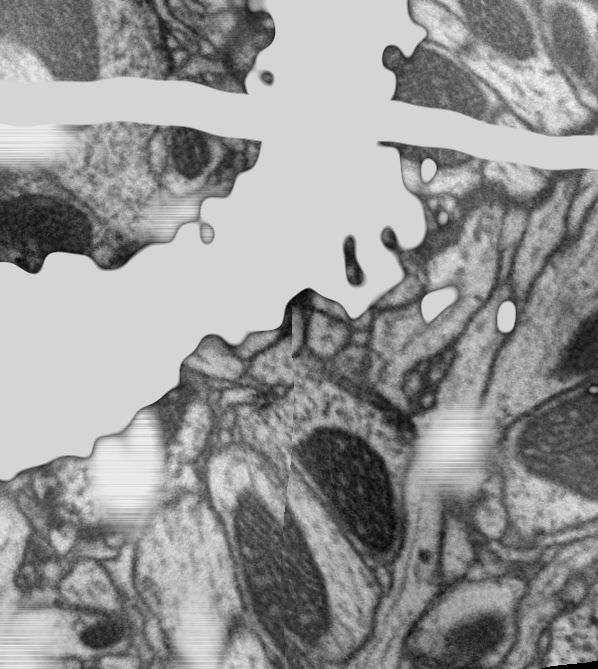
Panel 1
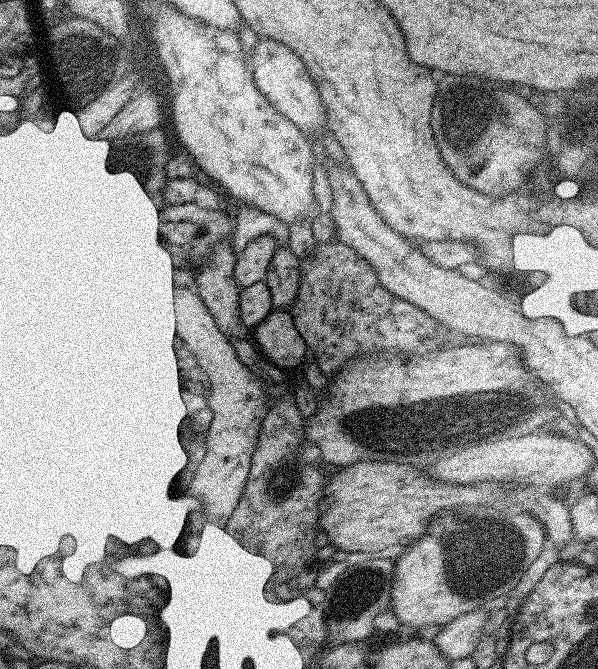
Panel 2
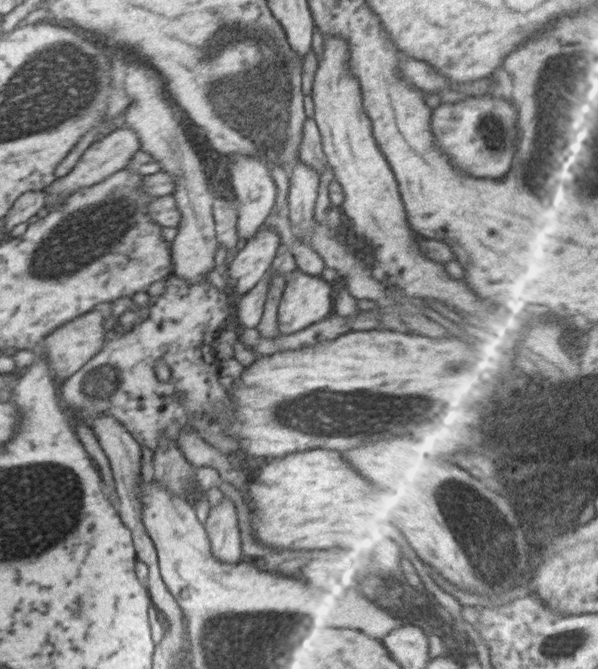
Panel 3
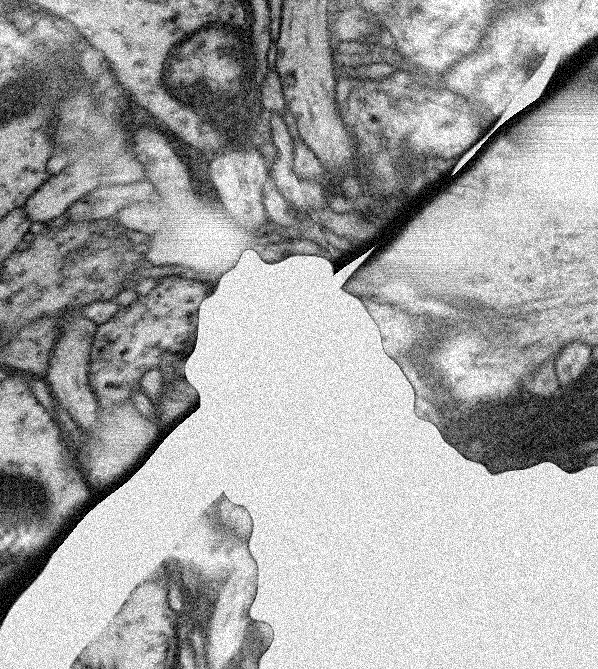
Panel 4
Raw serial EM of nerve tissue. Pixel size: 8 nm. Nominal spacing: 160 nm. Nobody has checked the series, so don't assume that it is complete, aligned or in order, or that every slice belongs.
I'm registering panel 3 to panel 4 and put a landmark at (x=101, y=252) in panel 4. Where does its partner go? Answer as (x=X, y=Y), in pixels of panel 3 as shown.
(x=106, y=240)

